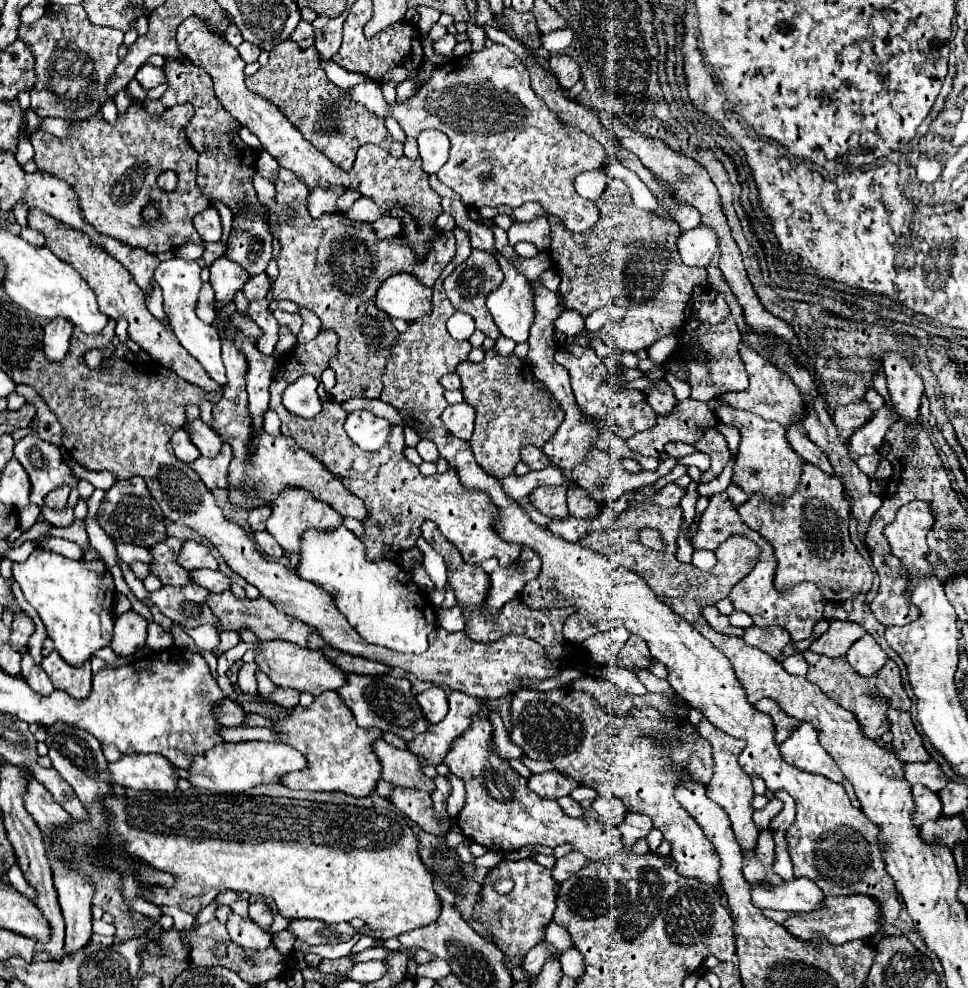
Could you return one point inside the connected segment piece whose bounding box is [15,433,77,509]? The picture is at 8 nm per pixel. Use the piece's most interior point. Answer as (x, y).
(43, 462)

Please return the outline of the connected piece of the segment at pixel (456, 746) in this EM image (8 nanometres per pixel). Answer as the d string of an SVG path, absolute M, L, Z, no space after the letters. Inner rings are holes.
M471 717L469 729L457 737L443 757L443 763L465 783L465 807L457 815L457 825L473 843L485 845L491 851L513 851L523 845L555 847L571 843L573 851L583 853L589 861L603 861L623 849L621 833L614 825L604 824L587 817L567 817L557 801L543 801L527 789L523 779L507 759L491 749L493 725L487 717Z

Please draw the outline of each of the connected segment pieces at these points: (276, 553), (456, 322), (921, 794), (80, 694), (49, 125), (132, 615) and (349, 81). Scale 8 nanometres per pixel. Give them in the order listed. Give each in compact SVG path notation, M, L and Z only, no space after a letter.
M261 531L261 533L255 533L255 539L259 543L259 547L263 549L263 553L271 559L281 559L285 553L283 549L279 549L279 543L267 533L267 531Z
M455 311L447 321L447 331L455 341L467 341L475 331L475 323L467 317L467 313Z
M913 785L911 793L915 795L915 809L913 809L913 821L917 827L921 827L925 821L939 817L939 797L937 793L931 793L929 789L923 789L923 785Z
M51 653L41 661L43 671L49 675L51 683L55 689L61 689L65 693L69 693L75 699L83 699L87 697L87 693L91 693L91 663L83 663L81 667L73 667L67 665L59 653Z
M43 119L39 123L39 129L63 137L63 133L67 133L67 121L63 121L63 119Z
M127 611L115 621L113 639L111 639L109 647L119 657L131 655L131 653L143 649L143 641L147 639L145 631L147 631L147 621L139 613Z
M319 59L319 63L321 63L323 71L327 73L327 77L329 77L337 87L347 89L347 87L355 87L355 85L359 85L359 83L369 83L369 81L373 81L373 79L369 79L369 77L365 77L365 75L359 75L359 73L347 73L347 69L339 67L339 65L333 63L333 61L323 61L323 59Z

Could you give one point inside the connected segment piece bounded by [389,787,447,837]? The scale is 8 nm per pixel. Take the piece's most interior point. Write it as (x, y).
(417, 805)

